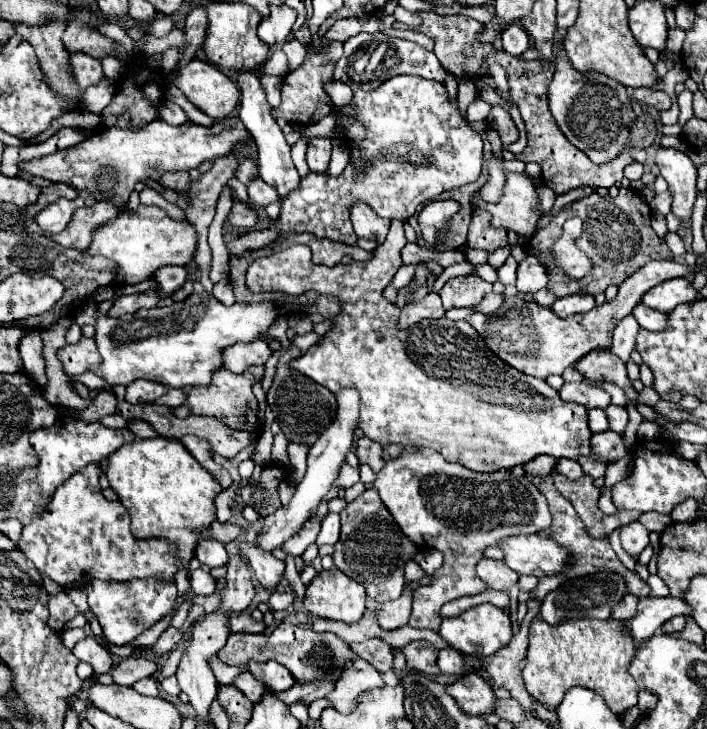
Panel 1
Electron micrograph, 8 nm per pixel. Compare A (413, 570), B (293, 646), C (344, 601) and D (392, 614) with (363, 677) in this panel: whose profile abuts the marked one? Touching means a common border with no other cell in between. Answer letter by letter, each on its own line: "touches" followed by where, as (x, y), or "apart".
A: apart
B: touches (347, 664)
C: apart
D: apart

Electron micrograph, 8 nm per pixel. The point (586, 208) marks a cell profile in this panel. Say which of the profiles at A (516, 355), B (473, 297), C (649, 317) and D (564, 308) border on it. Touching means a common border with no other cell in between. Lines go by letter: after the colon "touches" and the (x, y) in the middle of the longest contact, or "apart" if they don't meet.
A: touches (644, 266)
B: apart
C: apart
D: touches (577, 293)

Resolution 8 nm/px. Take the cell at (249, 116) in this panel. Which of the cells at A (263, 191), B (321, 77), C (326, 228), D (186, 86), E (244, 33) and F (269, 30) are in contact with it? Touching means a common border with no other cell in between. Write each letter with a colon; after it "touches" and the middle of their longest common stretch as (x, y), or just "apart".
A: touches (270, 185)
B: touches (272, 115)
C: touches (292, 191)
D: touches (239, 96)
E: touches (246, 70)
F: apart

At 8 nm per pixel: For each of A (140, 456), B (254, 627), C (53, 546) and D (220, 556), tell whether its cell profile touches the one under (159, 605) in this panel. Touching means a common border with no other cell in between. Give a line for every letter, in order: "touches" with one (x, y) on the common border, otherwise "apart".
A: touches (175, 597)
B: apart
C: touches (129, 581)
D: apart

